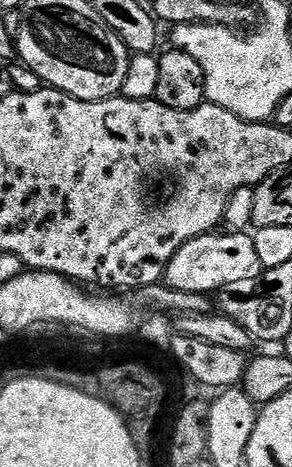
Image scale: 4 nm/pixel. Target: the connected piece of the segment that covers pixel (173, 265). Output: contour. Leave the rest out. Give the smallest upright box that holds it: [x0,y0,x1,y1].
[166,234,263,295]

